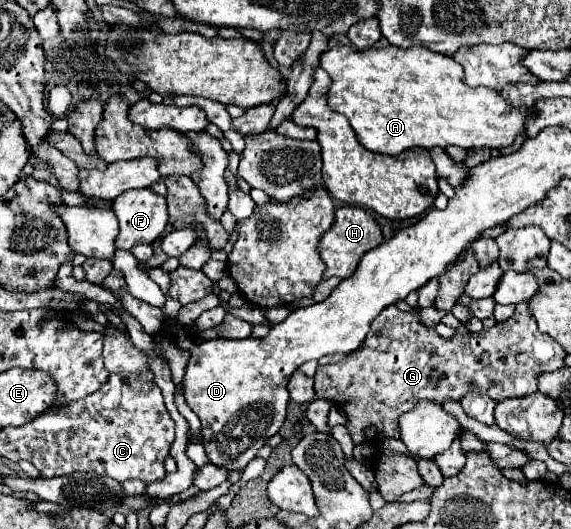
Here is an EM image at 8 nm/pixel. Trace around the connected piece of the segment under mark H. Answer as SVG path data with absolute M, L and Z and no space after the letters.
M342 206L336 210L336 222L334 226L322 236L320 240L320 256L326 264L326 272L324 278L330 276L338 276L338 278L348 278L354 274L360 258L376 248L378 244L382 244L382 230L378 226L378 222L372 218L372 214L368 214L366 210L358 208L358 206Z

